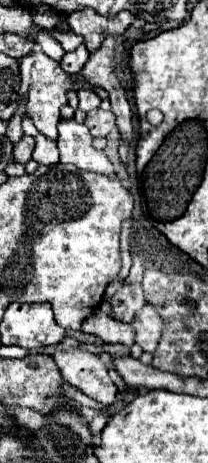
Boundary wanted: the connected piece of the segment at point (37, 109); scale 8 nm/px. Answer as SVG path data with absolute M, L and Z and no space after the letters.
M34 51L30 55L26 55L22 61L20 61L20 91L18 95L20 97L26 97L26 113L32 117L36 129L56 141L58 137L58 117L60 117L60 107L68 105L68 91L78 91L78 89L94 89L92 83L88 83L86 79L78 79L78 81L72 81L74 75L66 73L64 69L60 69L58 61L50 59L46 53L42 51Z

